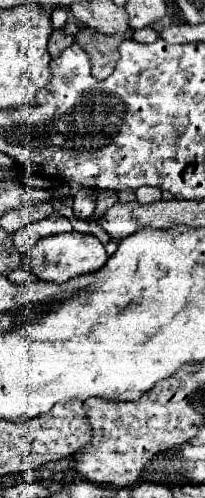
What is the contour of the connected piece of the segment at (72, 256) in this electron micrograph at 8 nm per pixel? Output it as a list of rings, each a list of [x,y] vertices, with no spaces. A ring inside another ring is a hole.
[[[82,232],[54,234],[48,238],[42,238],[26,256],[26,264],[30,266],[30,270],[46,282],[66,282],[72,276],[100,270],[106,264],[106,260],[108,260],[108,254],[104,244],[94,234],[82,234]]]

